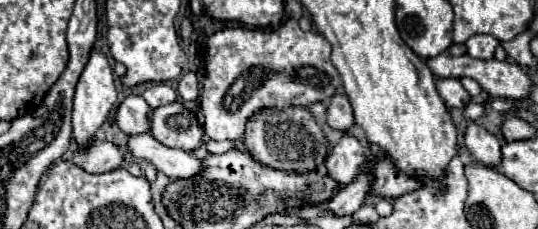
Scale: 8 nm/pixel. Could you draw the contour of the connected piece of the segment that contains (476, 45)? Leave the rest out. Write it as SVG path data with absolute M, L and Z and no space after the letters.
M474 34L466 40L466 48L468 48L468 54L472 58L478 58L478 60L492 60L494 58L494 50L500 42L490 36L490 34Z

